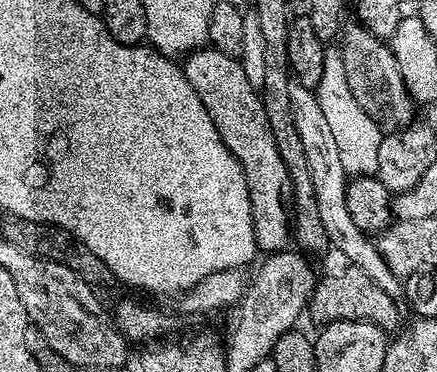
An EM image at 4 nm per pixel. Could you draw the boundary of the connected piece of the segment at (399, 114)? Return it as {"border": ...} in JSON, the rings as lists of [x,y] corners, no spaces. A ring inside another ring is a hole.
{"border":[[[359,23],[349,24],[343,30],[342,41],[343,37],[344,45],[342,44],[340,54],[346,67],[346,81],[350,83],[350,91],[354,99],[358,99],[362,111],[366,111],[374,120],[379,121],[381,126],[392,131],[413,124],[414,97],[404,83],[404,76],[391,44],[374,36]]]}

